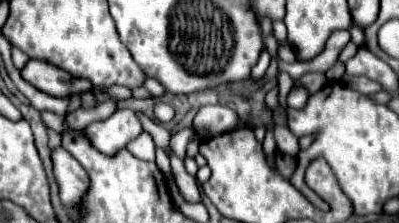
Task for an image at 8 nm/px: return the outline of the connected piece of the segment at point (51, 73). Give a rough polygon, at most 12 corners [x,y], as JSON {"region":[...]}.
{"region":[[31,59],[21,71],[35,89],[69,97],[91,83]]}

